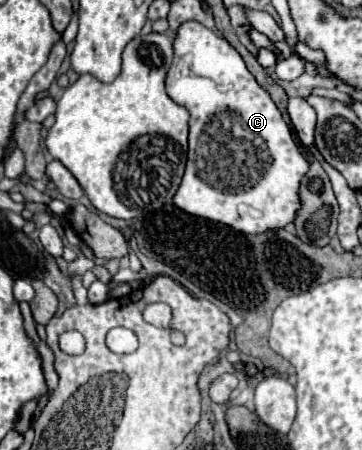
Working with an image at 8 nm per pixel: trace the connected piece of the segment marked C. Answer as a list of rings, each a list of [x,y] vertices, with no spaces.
[[[198,21],[182,23],[174,35],[174,63],[166,75],[166,91],[174,103],[186,107],[190,113],[188,161],[174,205],[190,215],[224,223],[242,233],[264,233],[286,227],[300,209],[298,187],[310,163],[300,153],[282,113],[246,69],[240,53],[224,37],[218,37]]]

